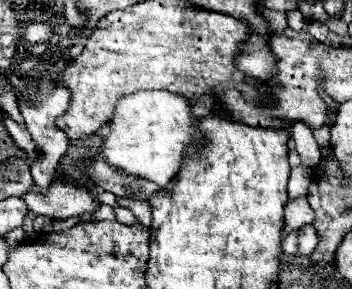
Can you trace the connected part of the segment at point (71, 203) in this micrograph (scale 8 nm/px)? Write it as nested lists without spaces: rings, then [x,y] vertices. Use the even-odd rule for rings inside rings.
[[[55,180],[45,196],[27,192],[23,200],[33,216],[49,216],[59,220],[91,214],[99,208],[99,202],[93,198],[93,192],[89,188],[75,186],[61,180]]]

